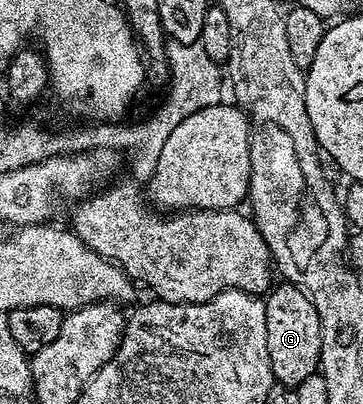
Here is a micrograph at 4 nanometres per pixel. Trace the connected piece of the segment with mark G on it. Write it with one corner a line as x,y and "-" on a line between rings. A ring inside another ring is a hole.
282,281
281,286
274,285
265,298
265,311
267,312
267,356
271,364
274,379
282,387
297,386
307,380
312,374
318,373
321,365
321,325
319,312
315,312
315,304
297,286

